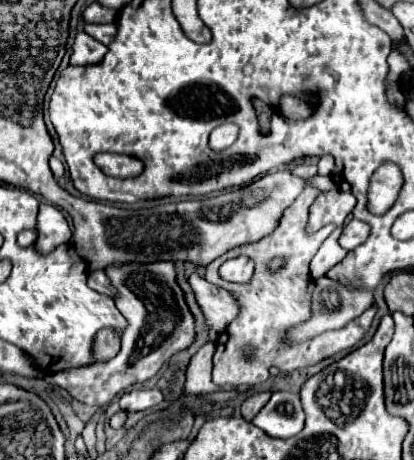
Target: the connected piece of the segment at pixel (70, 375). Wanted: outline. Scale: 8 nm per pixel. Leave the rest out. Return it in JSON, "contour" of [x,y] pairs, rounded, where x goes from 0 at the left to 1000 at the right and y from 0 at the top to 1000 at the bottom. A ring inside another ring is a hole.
{"contour":[[[411,567],[382,572],[304,572],[256,585],[256,598],[285,628],[280,667],[304,689],[309,711],[295,728],[290,767],[261,789],[227,789],[193,802],[155,802],[116,811],[106,824],[174,854],[179,867],[208,880],[251,885],[300,846],[367,824],[386,798],[435,759],[469,741],[469,689],[444,654],[444,637],[425,615],[425,585]]]}

